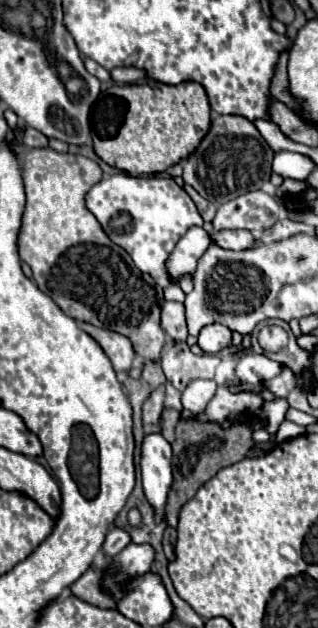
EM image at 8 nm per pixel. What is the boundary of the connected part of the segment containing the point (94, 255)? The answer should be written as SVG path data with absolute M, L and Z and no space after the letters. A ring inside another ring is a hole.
M35 148L25 152L21 160L21 174L27 194L27 204L21 218L17 246L19 246L19 258L27 262L33 270L33 278L39 290L51 296L51 300L67 316L127 336L133 342L133 350L139 358L143 358L145 362L157 362L161 358L161 348L165 342L165 332L159 324L163 290L155 284L151 276L141 274L133 266L129 254L121 252L119 246L115 246L107 238L107 234L99 226L99 220L87 210L85 194L89 192L91 186L95 186L103 178L99 164L79 154L55 152L53 148Z

